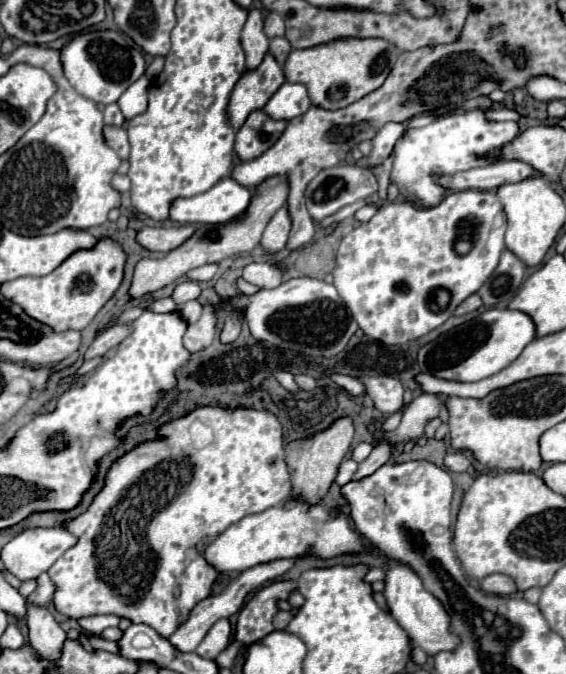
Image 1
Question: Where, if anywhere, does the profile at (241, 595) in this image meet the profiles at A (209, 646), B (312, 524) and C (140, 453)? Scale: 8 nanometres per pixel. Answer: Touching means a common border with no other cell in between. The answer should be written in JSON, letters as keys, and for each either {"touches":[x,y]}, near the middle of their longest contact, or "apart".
{"A":{"touches":[209,629]},"B":{"touches":[267,561]},"C":{"touches":[187,614]}}

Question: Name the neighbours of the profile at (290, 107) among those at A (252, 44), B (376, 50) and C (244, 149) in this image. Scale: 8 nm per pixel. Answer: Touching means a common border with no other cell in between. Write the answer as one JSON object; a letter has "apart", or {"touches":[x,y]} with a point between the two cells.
{"A":"apart","B":{"touches":[304,87]},"C":{"touches":[272,117]}}

